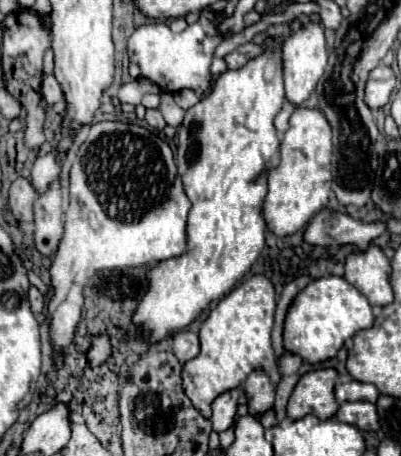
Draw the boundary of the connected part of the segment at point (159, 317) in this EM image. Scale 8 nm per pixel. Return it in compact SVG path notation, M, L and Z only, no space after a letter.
M267 37L261 55L249 59L241 69L221 73L205 97L185 113L185 119L177 129L177 169L185 193L193 203L187 221L187 253L161 261L149 271L149 291L133 317L143 333L149 335L149 341L163 341L171 337L173 331L187 327L211 305L211 301L227 295L261 255L265 245L263 201L267 195L267 171L279 163L279 137L273 121L283 103L281 43L275 37Z

